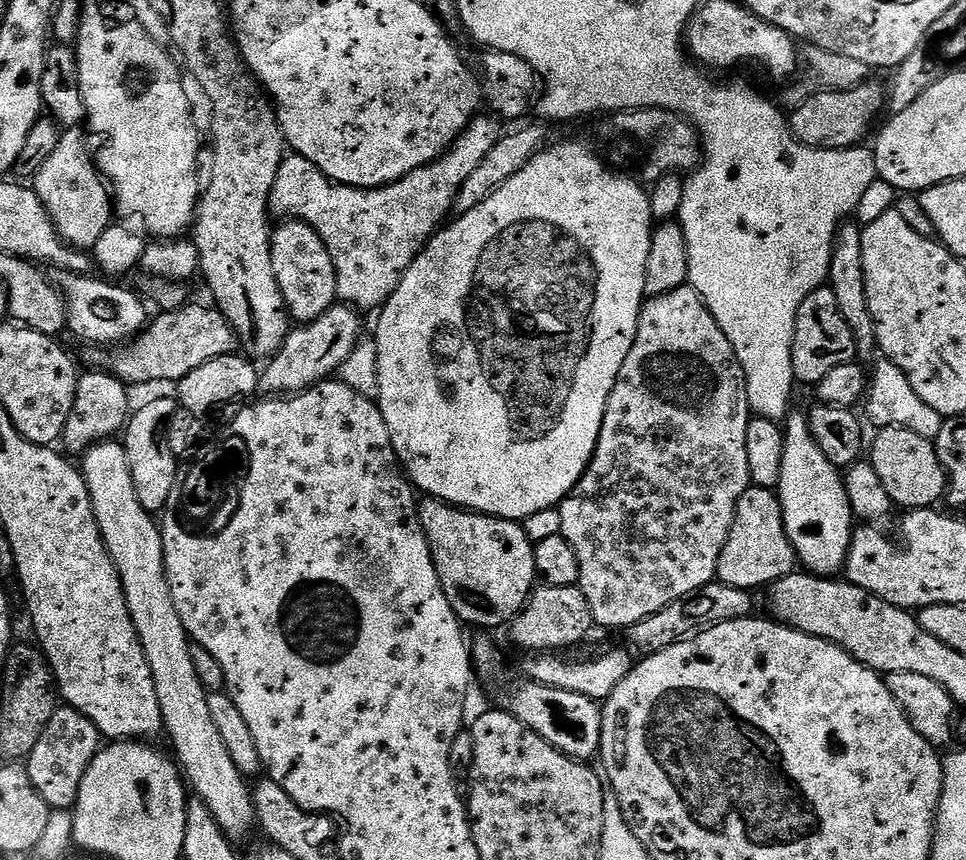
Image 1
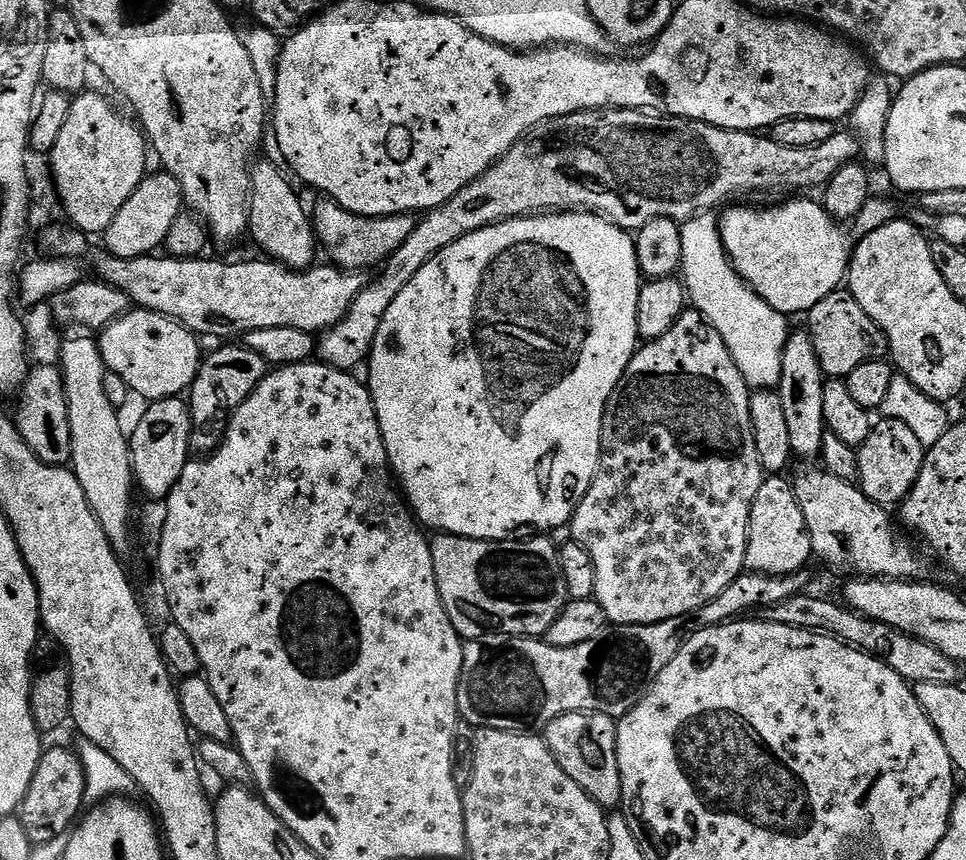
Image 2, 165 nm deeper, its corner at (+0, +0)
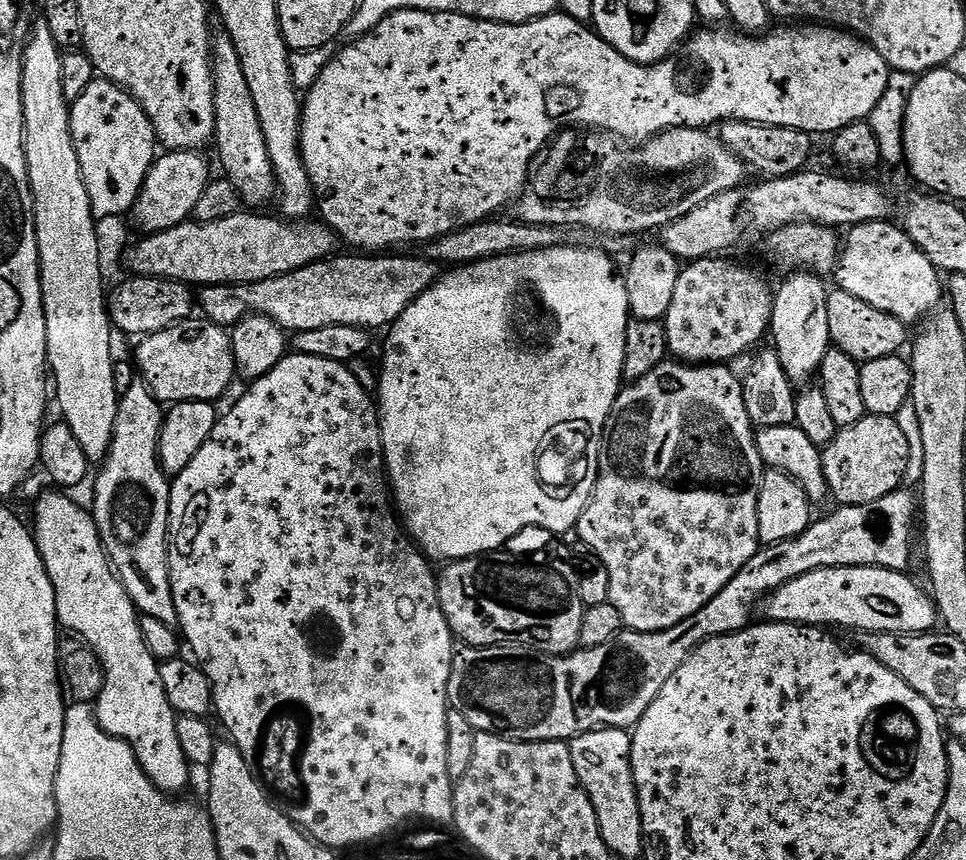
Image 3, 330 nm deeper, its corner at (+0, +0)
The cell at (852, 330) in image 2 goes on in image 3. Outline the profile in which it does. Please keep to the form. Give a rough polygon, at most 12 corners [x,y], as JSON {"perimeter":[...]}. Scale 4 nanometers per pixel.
{"perimeter":[[839,287],[828,293],[832,347],[859,365],[897,355],[909,332]]}

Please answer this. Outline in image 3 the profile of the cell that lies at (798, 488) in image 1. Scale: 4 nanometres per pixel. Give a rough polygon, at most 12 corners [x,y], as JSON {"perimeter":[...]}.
{"perimeter":[[797,271],[772,297],[770,339],[793,385],[832,347],[829,289]]}

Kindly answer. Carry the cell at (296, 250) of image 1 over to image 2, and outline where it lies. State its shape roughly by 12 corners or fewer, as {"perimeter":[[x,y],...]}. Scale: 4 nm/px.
{"perimeter":[[265,158],[250,168],[248,232],[303,270],[318,241],[301,194]]}

